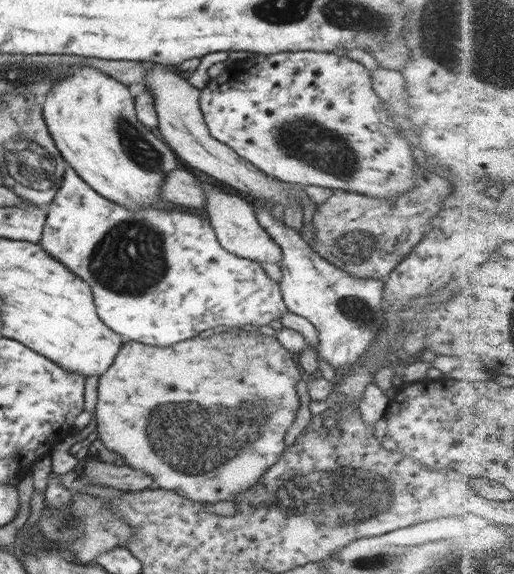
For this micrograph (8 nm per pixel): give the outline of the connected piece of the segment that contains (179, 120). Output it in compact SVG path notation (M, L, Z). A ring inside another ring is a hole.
M153 64L152 69L145 75L145 87L154 96L159 121L157 134L170 146L183 167L204 171L224 184L242 191L241 195L252 195L254 199L268 203L270 207L276 201L284 208L292 203L299 203L302 207L284 181L266 175L240 157L231 147L210 135L200 107L201 89L189 84L188 80L182 78L180 73L173 72L172 68L160 64Z

